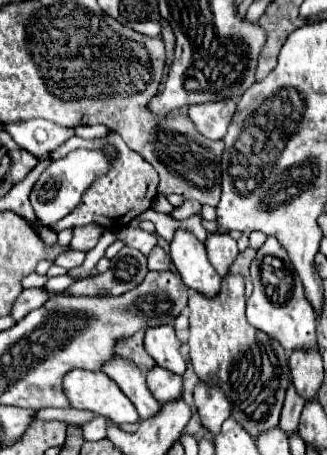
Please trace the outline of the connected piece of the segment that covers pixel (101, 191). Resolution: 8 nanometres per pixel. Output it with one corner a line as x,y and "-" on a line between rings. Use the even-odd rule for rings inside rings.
114,133
114,135
110,135
108,139
94,139
94,141
86,141
86,139
80,139
80,137
72,137
72,139
68,139
68,141
60,147
60,151
74,151
74,149
78,149
78,147
90,147
90,149
94,149
94,147
98,147
98,145
102,145
102,143
108,143
108,141
118,147
118,159
114,161
114,165
110,167
110,171
108,171
104,177
96,179
96,181
86,189
86,193
83,194
79,205
72,213
66,215
62,221
58,221
53,228
49,229
39,225
36,226
40,238
46,245
54,245
58,232
62,231
62,229
66,229
66,227
78,227
88,225
88,223
96,223
96,225
100,225
100,227
104,227
104,229
116,231
116,227
122,229
122,227
128,225
136,215
140,215
142,211
150,209
152,199
156,197
158,173
156,173
156,169
154,169
140,153
132,151
132,149
122,141
120,135

